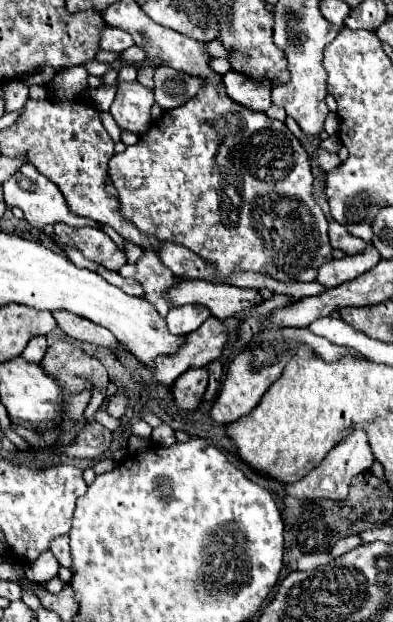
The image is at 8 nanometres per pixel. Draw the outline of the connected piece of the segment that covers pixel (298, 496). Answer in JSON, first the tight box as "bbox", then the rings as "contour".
{"bbox":[283,432,375,526],"contour":[[[353,432],[351,436],[347,436],[343,442],[339,442],[325,458],[323,462],[309,472],[305,478],[301,478],[295,484],[285,486],[285,510],[283,510],[283,520],[287,526],[295,526],[305,510],[305,506],[315,500],[315,498],[331,498],[331,500],[345,500],[347,498],[347,490],[349,490],[349,482],[353,476],[357,476],[363,470],[369,470],[369,466],[375,462],[375,456],[369,448],[369,440],[365,432]]]}

